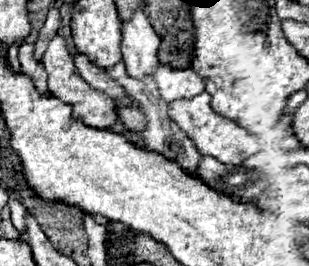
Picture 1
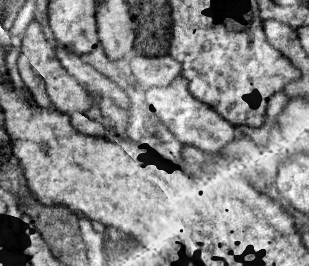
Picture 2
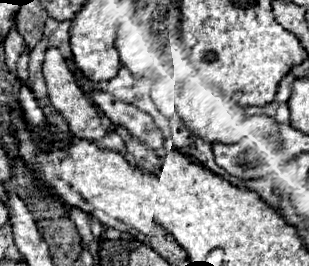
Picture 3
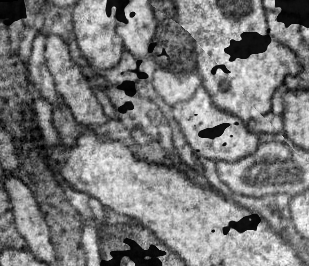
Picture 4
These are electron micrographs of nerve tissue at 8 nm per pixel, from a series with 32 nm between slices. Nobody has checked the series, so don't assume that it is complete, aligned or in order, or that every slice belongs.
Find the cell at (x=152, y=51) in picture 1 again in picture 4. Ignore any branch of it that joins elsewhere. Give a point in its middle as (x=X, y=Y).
(x=136, y=23)

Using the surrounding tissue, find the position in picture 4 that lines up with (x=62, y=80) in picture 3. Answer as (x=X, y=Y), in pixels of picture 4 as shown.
(x=66, y=66)

